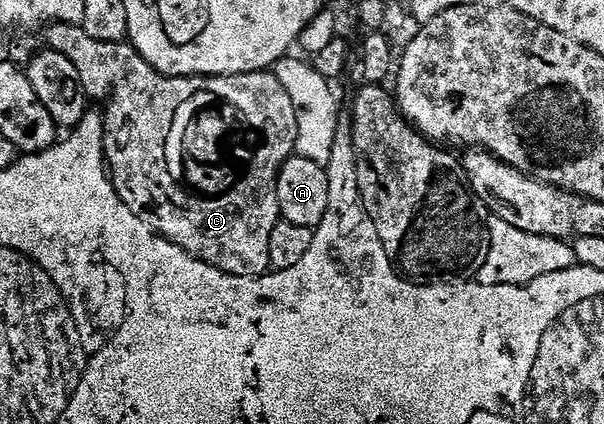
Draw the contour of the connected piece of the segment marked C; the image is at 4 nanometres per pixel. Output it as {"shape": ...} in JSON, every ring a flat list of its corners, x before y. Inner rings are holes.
{"shape":[[51,23,45,32,46,40,50,43,47,45,53,51,64,54,64,58,68,58,72,66,76,66,78,81,82,83,82,90,87,97,91,101,106,100,102,125,102,150,105,163,108,165,108,175,118,192,118,197,130,208,141,210,143,213,158,212,157,231,170,238,180,238,182,248,198,260,208,262,214,268,219,268,221,272,227,272,229,276,267,275,270,268,268,238,274,225,280,220,280,213,274,199,274,182,278,169,294,152,294,108,290,105,289,94,284,90,284,86,280,86,273,71,249,72,239,76,164,76,154,69,129,42,117,44,88,38,84,29,76,24]]}

